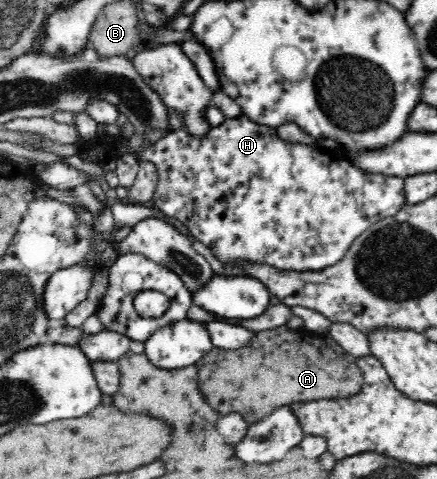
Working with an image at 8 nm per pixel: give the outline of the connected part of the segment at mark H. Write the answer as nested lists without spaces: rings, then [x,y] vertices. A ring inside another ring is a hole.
[[[241,114],[234,118],[226,118],[225,123],[221,123],[217,127],[211,127],[205,139],[197,139],[179,128],[169,131],[162,138],[146,147],[146,150],[141,153],[143,155],[138,157],[138,161],[151,161],[157,166],[157,187],[149,205],[159,209],[165,215],[183,222],[194,237],[209,247],[217,259],[226,266],[234,266],[236,259],[243,259],[265,263],[278,270],[306,272],[321,271],[339,263],[359,235],[369,227],[380,223],[382,219],[397,215],[406,204],[405,178],[359,168],[355,164],[351,164],[349,159],[337,155],[335,152],[313,149],[304,144],[283,141],[277,137],[275,130],[276,128],[273,127],[253,123]]]

